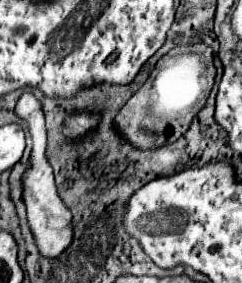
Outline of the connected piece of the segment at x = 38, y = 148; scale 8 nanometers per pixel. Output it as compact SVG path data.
M24 92L16 104L16 116L22 118L24 122L28 122L28 132L32 138L32 152L30 152L30 162L28 168L22 176L22 200L26 206L26 220L30 226L30 232L34 236L36 248L40 252L40 256L48 256L48 258L56 258L60 256L72 242L72 214L70 210L64 206L64 202L60 200L58 192L56 192L56 184L54 184L54 174L52 174L52 166L46 158L46 128L44 128L44 114L42 114L42 106L40 102L34 98L34 94Z

